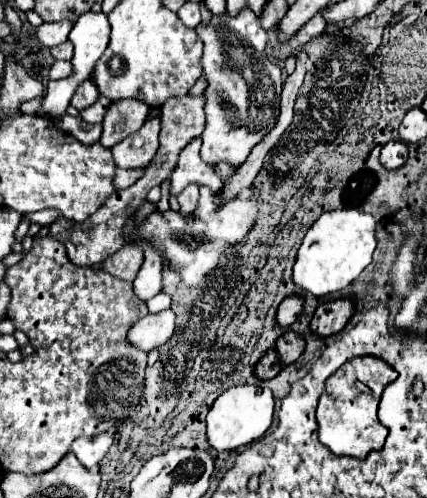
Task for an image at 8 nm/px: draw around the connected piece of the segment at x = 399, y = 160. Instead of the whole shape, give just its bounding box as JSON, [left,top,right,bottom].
[380,141,408,169]

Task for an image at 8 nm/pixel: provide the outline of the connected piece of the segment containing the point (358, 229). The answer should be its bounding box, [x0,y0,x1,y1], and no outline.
[294,209,376,297]

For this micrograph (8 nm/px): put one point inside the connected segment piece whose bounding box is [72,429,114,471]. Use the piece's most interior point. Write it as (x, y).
(90, 450)

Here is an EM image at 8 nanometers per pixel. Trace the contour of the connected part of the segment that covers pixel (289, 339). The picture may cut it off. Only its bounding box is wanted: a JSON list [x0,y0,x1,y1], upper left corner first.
[276,329,306,365]

